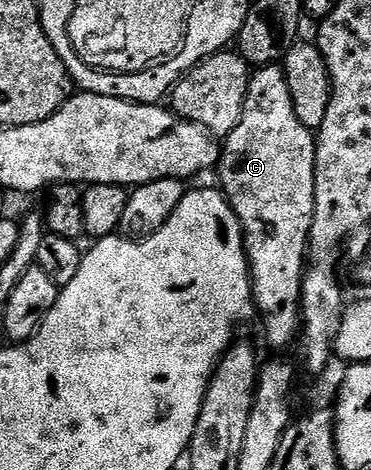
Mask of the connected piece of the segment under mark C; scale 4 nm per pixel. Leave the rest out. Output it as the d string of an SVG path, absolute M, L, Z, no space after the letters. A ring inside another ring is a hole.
M265 64L257 67L248 77L248 89L242 106L242 118L238 118L238 126L230 130L230 134L223 137L220 150L220 163L218 173L220 181L218 187L227 198L228 204L234 210L238 222L244 231L244 249L248 255L248 272L252 276L252 302L255 311L258 313L258 320L264 323L264 336L272 348L288 348L297 343L302 331L302 313L300 311L300 299L302 298L302 286L304 285L304 270L306 257L308 255L308 235L314 222L314 174L316 173L316 132L307 128L298 118L294 98L290 94L290 86L286 82L286 74L280 64Z

